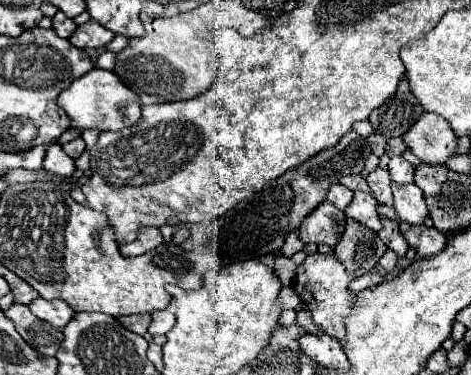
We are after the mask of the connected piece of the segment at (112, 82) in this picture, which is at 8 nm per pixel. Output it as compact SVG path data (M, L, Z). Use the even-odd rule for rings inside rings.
M93 67L81 79L73 81L69 89L59 95L59 107L71 117L71 127L77 129L99 129L99 131L119 131L131 127L141 117L141 101L139 95L133 93L113 71Z

